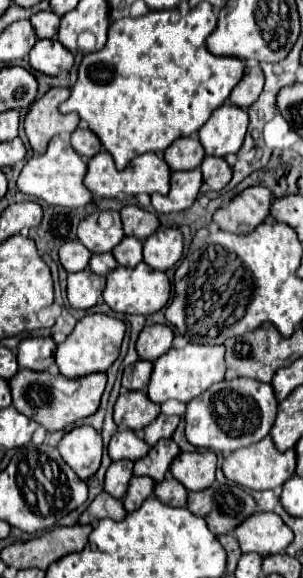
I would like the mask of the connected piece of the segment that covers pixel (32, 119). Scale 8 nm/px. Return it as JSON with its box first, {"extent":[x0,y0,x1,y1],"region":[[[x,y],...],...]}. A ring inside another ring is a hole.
{"extent":[24,87,80,153],"region":[[[54,87],[30,107],[24,119],[24,129],[36,153],[44,153],[48,147],[48,141],[54,135],[70,135],[78,127],[80,115],[76,113],[64,115],[58,111],[58,105],[66,101],[68,95],[70,95],[70,89]]]}

